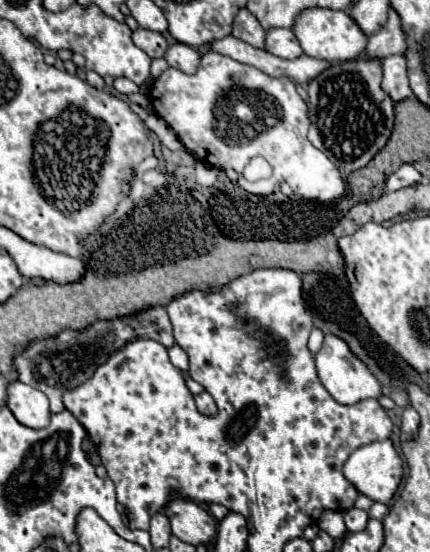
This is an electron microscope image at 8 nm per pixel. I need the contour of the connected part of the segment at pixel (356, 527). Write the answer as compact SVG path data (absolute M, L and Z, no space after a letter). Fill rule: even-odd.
M353 507L353 509L343 511L343 519L345 519L345 525L349 531L363 531L369 517L367 517L367 511Z

